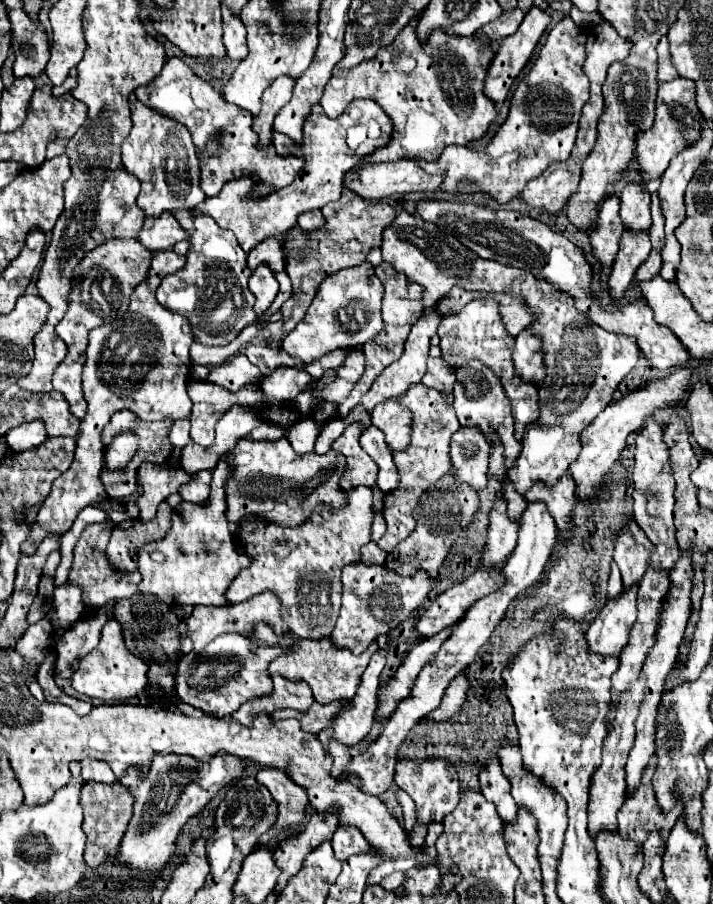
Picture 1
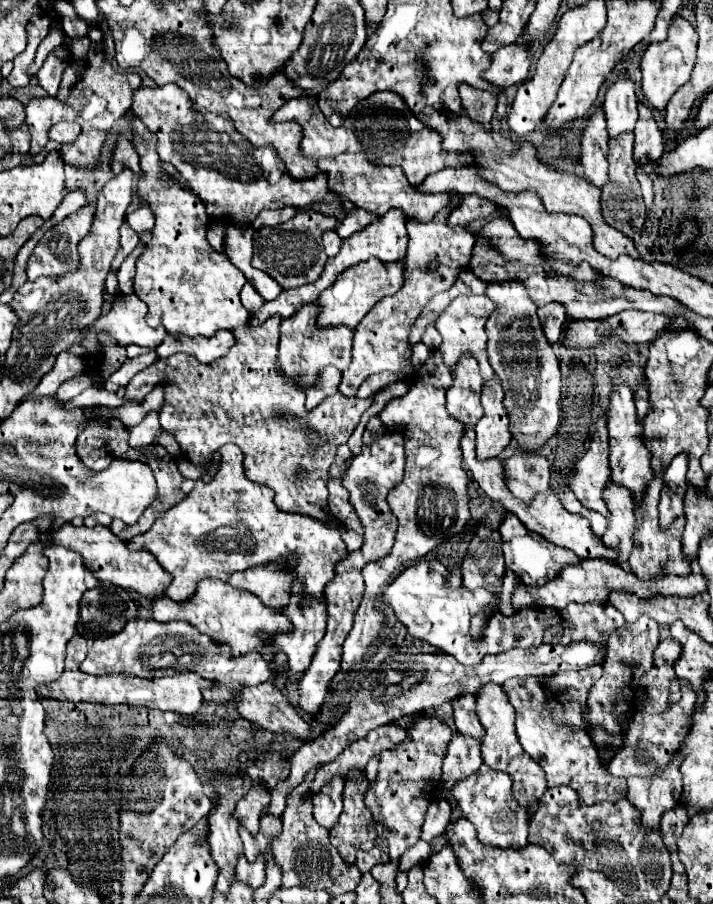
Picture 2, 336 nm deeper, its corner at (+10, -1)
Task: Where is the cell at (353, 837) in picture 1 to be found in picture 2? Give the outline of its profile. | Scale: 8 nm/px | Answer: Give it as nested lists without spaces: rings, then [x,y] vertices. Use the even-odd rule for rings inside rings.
[[[332,781],[332,785],[324,785],[324,789],[312,797],[314,819],[326,829],[332,829],[342,813],[342,789],[344,781]]]

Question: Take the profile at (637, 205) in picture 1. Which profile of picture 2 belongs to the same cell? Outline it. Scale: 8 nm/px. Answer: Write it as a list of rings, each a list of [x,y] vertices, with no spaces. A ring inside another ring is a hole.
[[[618,75],[614,85],[606,93],[602,109],[606,113],[610,139],[616,139],[622,133],[632,133],[638,119],[638,99],[634,93],[634,81],[624,75]]]

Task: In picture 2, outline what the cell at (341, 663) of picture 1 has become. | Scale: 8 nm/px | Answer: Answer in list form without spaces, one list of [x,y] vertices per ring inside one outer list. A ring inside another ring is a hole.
[[[204,579],[200,581],[196,589],[196,597],[192,601],[172,601],[170,597],[154,599],[152,601],[152,617],[156,621],[174,621],[182,619],[196,627],[200,633],[208,635],[218,645],[228,645],[232,651],[232,657],[246,655],[250,651],[262,651],[264,645],[281,631],[291,630],[293,625],[280,613],[272,613],[272,609],[264,607],[264,603],[248,591],[232,589],[228,583],[216,581],[216,579]],[[260,633],[266,633],[268,637],[262,637]]]

